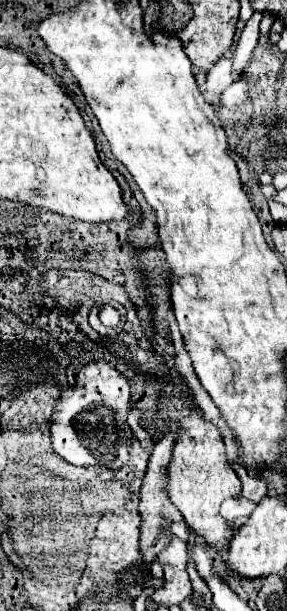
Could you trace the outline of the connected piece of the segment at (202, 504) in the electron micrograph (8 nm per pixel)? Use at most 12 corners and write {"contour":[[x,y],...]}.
{"contour":[[160,402],[182,434],[168,466],[168,496],[188,528],[228,552],[236,526],[220,504],[240,494],[218,428],[182,404]]}

